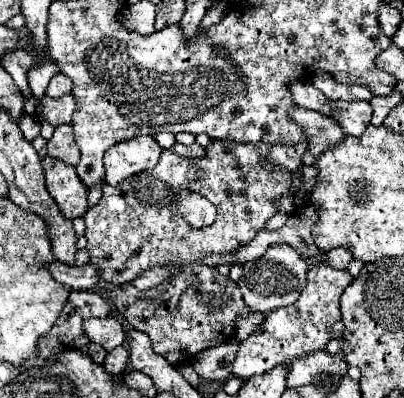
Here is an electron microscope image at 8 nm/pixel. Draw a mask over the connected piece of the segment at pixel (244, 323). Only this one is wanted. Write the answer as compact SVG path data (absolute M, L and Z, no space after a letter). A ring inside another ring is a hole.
M258 312L250 314L248 318L240 318L238 324L236 324L236 340L244 340L244 336L250 336L250 332L254 330L254 326L260 324L262 320L264 320L264 316L258 314Z

